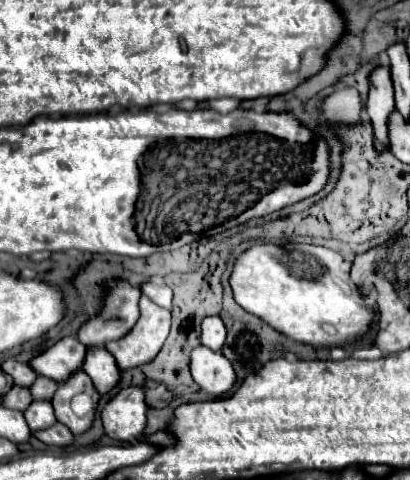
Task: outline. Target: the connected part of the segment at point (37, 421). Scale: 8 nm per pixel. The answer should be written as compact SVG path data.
M34 400L28 410L24 412L26 416L26 422L30 426L30 430L40 430L40 428L48 428L56 422L54 418L54 410L52 410L52 402L38 402Z

